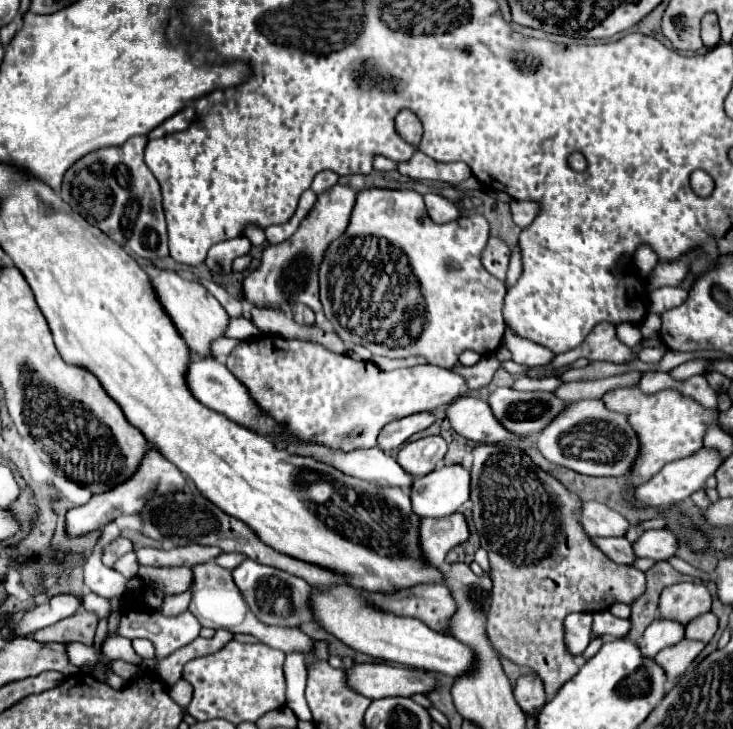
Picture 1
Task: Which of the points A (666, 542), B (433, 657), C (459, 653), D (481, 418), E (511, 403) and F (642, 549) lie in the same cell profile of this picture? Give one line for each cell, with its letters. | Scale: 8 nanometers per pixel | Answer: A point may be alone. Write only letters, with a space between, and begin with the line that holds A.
A F
B C
D
E

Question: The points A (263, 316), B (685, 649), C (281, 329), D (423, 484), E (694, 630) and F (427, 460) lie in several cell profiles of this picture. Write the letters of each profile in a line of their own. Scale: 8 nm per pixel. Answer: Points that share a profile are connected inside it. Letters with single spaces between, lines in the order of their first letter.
A C
B
D
E
F

